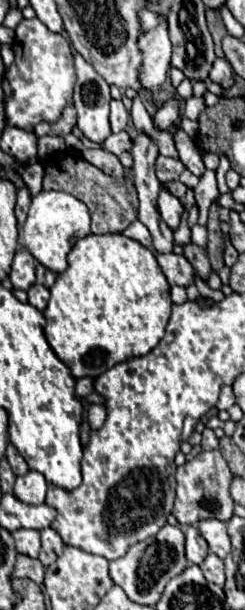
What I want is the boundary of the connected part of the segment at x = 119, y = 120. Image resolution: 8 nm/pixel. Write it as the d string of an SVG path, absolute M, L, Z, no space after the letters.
M112 101L110 103L110 125L112 133L120 133L128 123L128 111L122 105L122 101Z

